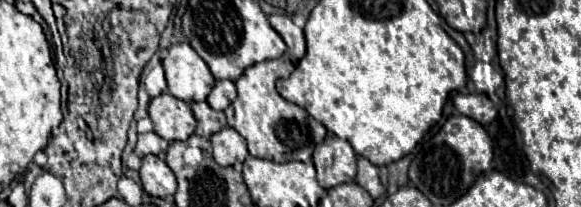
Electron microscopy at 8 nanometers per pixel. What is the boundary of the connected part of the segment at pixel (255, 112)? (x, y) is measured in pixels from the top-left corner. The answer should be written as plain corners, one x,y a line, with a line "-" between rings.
287,54
275,60
265,60
249,66
237,84
237,98
225,110
227,124
237,130
245,140
249,154
255,158
267,158
271,162
311,162
315,146
325,140
325,126
311,118
301,106
281,98
275,90
275,80
287,78
293,72
293,62

